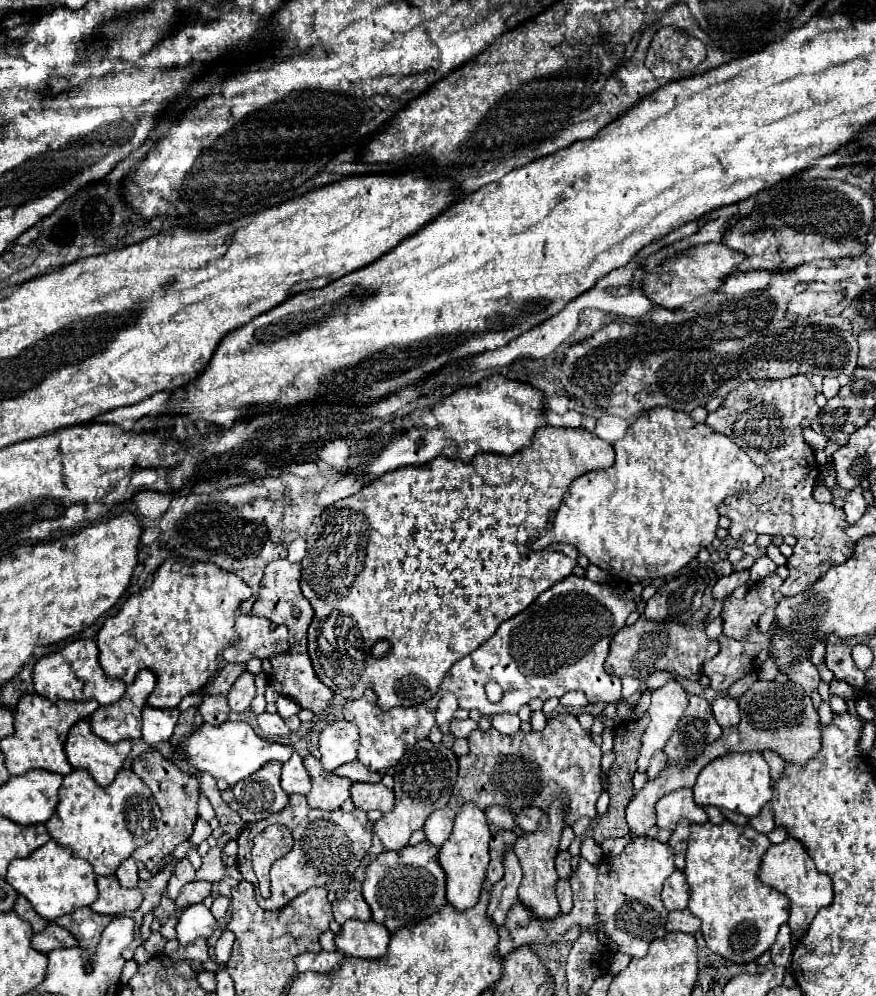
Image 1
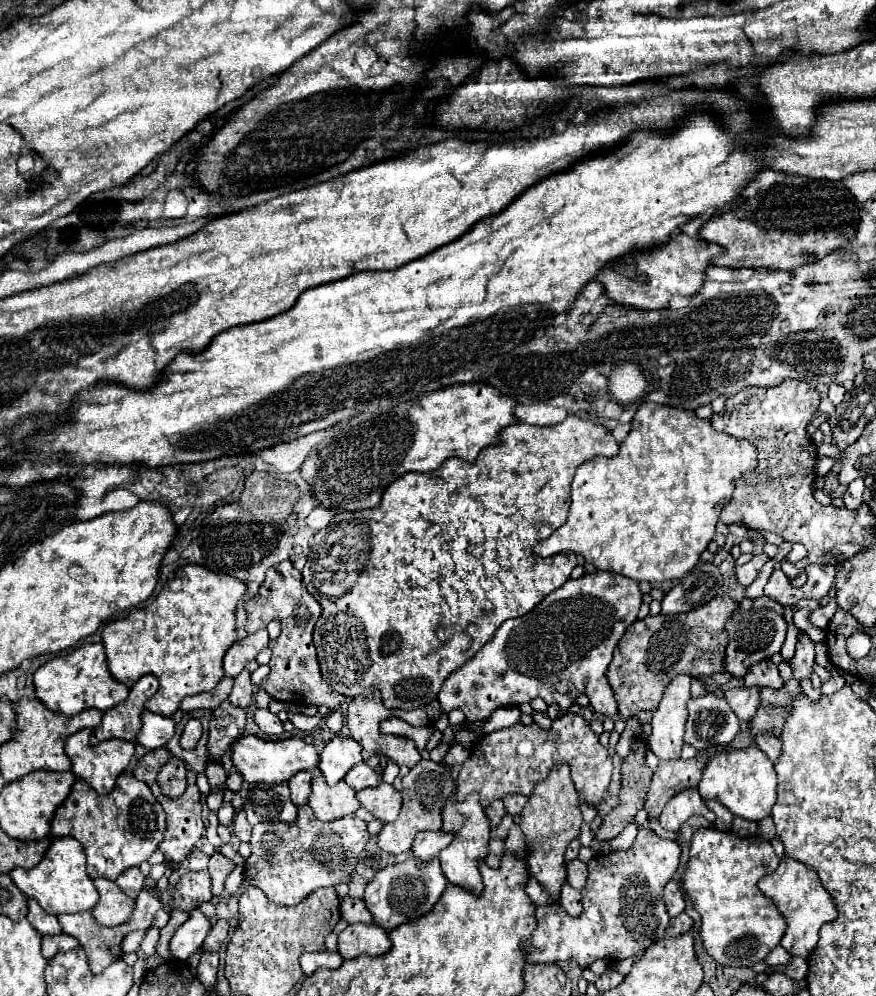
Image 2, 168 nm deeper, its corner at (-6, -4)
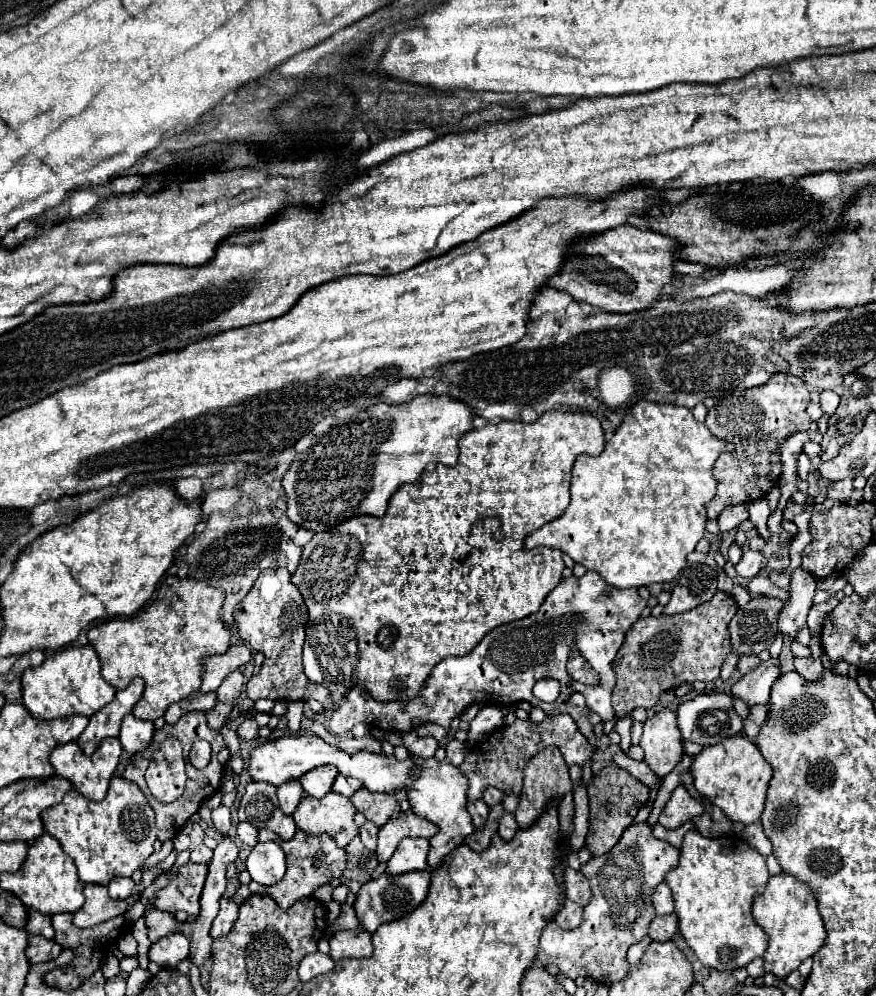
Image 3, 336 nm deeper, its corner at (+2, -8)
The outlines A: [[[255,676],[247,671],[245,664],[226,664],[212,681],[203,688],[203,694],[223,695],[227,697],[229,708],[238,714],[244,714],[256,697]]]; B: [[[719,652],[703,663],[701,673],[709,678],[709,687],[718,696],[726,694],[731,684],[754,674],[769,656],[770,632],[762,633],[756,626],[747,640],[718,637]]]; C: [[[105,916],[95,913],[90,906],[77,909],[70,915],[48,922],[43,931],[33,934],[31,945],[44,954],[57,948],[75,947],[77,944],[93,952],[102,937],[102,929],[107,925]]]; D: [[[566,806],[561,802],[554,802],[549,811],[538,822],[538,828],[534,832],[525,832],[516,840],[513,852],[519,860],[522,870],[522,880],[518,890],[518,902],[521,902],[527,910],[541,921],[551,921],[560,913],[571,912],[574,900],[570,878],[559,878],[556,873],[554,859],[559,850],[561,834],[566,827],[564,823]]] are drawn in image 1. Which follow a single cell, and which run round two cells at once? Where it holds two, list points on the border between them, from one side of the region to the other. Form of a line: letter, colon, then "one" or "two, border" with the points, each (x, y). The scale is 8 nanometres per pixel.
A: two, border (246, 669), (232, 683), (227, 695)
B: one
C: two, border (53, 922), (66, 928), (78, 943)
D: two, border (560, 878), (555, 884), (555, 895), (561, 912)

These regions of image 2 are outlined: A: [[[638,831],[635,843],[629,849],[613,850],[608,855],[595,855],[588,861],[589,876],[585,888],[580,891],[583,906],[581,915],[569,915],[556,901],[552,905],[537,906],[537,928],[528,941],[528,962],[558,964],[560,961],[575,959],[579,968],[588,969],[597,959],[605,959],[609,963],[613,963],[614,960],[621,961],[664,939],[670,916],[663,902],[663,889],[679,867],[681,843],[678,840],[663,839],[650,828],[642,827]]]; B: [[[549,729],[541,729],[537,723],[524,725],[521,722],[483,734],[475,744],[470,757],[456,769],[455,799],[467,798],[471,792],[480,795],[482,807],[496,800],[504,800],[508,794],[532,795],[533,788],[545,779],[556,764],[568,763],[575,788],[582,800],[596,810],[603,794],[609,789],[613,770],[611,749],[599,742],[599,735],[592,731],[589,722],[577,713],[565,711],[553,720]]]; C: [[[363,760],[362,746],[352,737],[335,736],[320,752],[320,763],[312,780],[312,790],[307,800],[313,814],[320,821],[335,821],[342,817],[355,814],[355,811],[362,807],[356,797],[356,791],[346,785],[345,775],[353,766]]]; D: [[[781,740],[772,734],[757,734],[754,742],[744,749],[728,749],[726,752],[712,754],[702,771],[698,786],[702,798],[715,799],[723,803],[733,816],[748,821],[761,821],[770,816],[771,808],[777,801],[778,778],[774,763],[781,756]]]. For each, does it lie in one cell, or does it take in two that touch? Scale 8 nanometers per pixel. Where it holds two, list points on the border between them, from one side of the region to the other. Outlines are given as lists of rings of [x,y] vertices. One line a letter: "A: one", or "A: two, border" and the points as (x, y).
A: one
B: one
C: two, border (318, 771), (329, 785), (341, 779), (343, 780)
D: two, border (754, 742), (764, 753), (773, 764)

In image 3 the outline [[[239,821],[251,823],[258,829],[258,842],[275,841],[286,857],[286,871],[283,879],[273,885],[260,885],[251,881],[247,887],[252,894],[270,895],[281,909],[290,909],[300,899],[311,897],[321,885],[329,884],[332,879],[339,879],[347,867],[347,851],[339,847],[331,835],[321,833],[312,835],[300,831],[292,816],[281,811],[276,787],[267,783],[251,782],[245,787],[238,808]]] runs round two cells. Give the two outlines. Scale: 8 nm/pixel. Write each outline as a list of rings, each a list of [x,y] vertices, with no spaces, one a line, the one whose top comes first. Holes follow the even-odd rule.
[[[249,783],[238,810],[240,822],[251,823],[258,830],[272,831],[280,839],[291,839],[297,832],[292,816],[281,811],[276,787],[268,786],[267,783]]]
[[[298,828],[291,839],[284,840],[272,831],[258,830],[258,842],[264,841],[275,841],[281,847],[286,857],[285,876],[273,885],[260,885],[251,881],[247,887],[252,894],[270,895],[277,902],[277,906],[283,910],[290,909],[300,899],[311,897],[321,885],[329,884],[332,879],[339,879],[347,867],[347,851],[339,847],[333,837],[327,833],[312,835]]]

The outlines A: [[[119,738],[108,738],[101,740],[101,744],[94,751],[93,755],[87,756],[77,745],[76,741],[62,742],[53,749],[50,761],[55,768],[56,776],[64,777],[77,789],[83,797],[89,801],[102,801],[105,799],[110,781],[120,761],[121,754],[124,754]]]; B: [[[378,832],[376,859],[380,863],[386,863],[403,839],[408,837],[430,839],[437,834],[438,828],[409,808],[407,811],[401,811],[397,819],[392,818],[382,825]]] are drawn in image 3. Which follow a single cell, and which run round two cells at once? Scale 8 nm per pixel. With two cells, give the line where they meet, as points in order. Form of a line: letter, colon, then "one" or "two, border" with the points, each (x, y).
A: one
B: one

